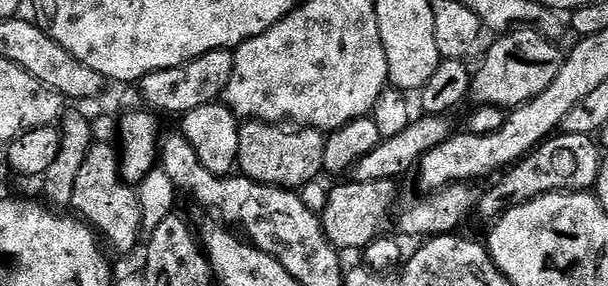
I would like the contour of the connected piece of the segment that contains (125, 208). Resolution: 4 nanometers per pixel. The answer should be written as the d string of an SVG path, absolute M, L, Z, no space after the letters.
M97 143L87 153L87 161L83 161L83 165L79 168L79 178L75 181L72 210L88 223L106 244L109 242L117 251L131 250L137 243L137 237L142 236L138 192L122 179L118 152L110 144Z

